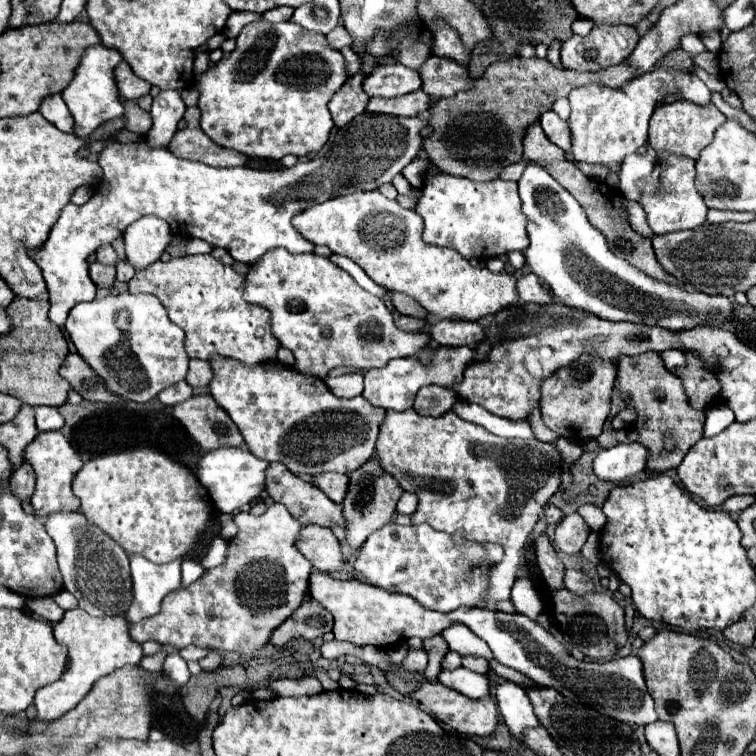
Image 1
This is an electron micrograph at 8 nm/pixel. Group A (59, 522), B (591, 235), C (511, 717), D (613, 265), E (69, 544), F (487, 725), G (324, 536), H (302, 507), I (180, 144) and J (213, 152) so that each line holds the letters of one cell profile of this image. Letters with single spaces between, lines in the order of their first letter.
A E
B D
C
F
G
H
I J

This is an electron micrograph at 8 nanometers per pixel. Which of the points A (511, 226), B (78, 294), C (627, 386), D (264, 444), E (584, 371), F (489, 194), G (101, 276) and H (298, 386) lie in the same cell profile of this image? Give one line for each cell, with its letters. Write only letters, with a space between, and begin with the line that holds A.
A F
B
C
D H
E
G

